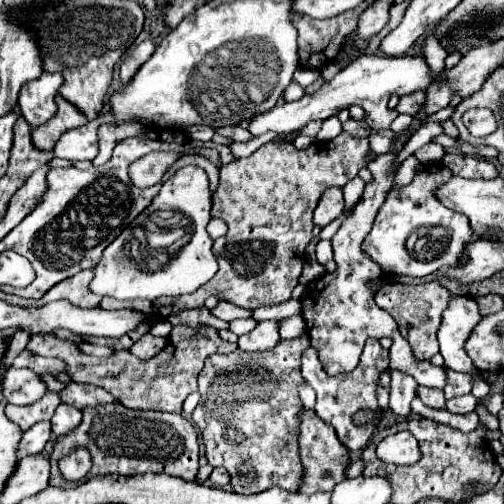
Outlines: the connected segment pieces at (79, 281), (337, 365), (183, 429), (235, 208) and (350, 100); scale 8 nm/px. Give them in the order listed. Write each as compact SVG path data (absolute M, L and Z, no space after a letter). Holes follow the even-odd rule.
M92 270L78 272L74 278L66 278L60 284L56 284L54 288L50 288L40 300L30 300L28 306L42 306L42 304L46 304L50 300L66 298L66 300L70 300L72 304L76 304L80 308L94 308L94 306L98 306L100 296L92 294L90 288L88 288L92 278L94 278Z
M400 134L398 142L396 142L396 152L380 154L374 162L368 164L368 170L374 174L374 182L366 186L362 200L354 206L354 214L350 218L346 218L342 222L342 226L338 228L338 232L332 236L334 262L336 262L338 268L336 268L336 272L324 274L322 278L318 278L318 280L314 280L306 286L306 292L304 292L304 298L302 298L302 316L304 316L306 326L308 326L310 342L312 342L314 348L318 348L318 356L320 356L320 360L322 360L328 374L342 374L342 372L354 370L356 364L360 362L360 354L362 354L364 342L368 338L390 336L392 342L394 342L392 348L390 348L390 368L398 368L398 370L404 370L404 372L412 374L420 386L444 390L444 386L446 386L446 368L436 368L428 360L414 362L410 344L398 332L398 326L396 326L394 318L386 310L376 306L374 290L370 290L366 286L366 282L368 280L380 280L382 270L360 248L362 240L366 238L366 234L372 228L372 222L376 218L378 208L382 206L388 190L392 188L394 176L388 174L388 170L392 168L392 160L396 158L400 148L404 146L404 140L408 140L408 138L410 138L408 134Z
M112 402L108 406L88 406L84 410L84 418L80 426L76 426L72 432L60 436L54 442L54 450L49 458L52 464L49 485L72 488L92 476L106 476L106 474L134 476L146 472L164 472L192 482L198 472L198 450L200 450L198 434L192 422L188 422L180 414L156 412L156 410L130 410L120 402ZM80 444L84 444L92 452L94 466L90 474L82 480L64 480L56 462Z
M340 132L334 140L324 142L324 144L312 144L306 150L296 150L292 142L282 142L282 140L270 140L264 146L260 146L252 156L248 158L238 158L226 166L220 168L220 184L214 194L214 204L212 204L212 216L222 218L230 230L226 234L226 240L216 240L214 250L216 258L220 264L220 270L216 276L198 292L178 298L160 298L154 302L148 300L128 300L128 302L118 302L116 298L104 296L100 302L100 308L104 310L120 310L120 308L130 308L130 310L146 310L146 314L160 314L158 310L170 308L170 310L186 310L186 308L196 308L204 306L204 300L208 296L216 296L222 302L232 302L236 306L244 308L258 308L258 306L272 306L288 300L292 296L292 290L298 284L298 276L302 272L302 266L306 262L306 244L312 240L312 212L326 188L332 186L344 186L352 178L356 178L358 170L370 162L370 142L368 138L356 138L348 132Z
M358 56L354 62L350 62L344 70L340 70L332 82L324 84L318 92L314 94L306 94L296 102L278 102L270 112L258 114L250 120L248 124L248 132L252 136L260 136L264 132L274 132L274 134L286 134L286 132L294 132L300 130L302 126L306 126L312 120L326 120L334 114L338 114L338 110L348 108L352 104L358 104L366 110L366 124L370 128L374 128L374 124L378 124L378 128L390 128L392 120L399 113L396 109L388 108L388 98L392 94L412 94L412 92L426 92L428 86L432 86L434 82L440 82L438 74L432 74L426 60L422 56Z

